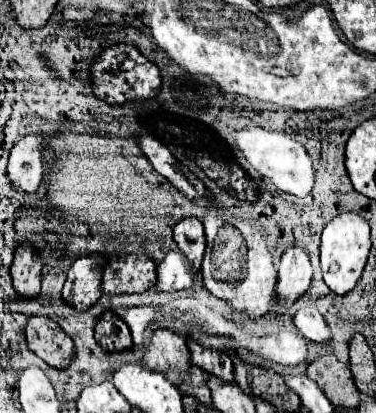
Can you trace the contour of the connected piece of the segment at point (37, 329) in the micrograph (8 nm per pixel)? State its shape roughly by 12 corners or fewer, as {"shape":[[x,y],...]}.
{"shape":[[30,316],[26,342],[54,368],[74,354],[70,336],[48,316]]}

